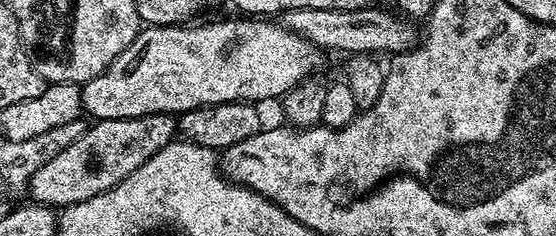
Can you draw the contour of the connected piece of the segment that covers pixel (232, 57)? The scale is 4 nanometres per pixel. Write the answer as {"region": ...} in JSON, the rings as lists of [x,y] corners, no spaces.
{"region":[[[238,19],[242,21],[210,21],[207,25],[188,25],[192,23],[179,23],[176,25],[156,25],[146,27],[141,30],[127,49],[121,53],[115,61],[108,66],[103,73],[96,75],[92,80],[85,82],[81,86],[82,107],[87,114],[94,116],[95,122],[115,121],[125,117],[146,117],[149,113],[168,113],[171,115],[181,115],[190,109],[195,109],[201,105],[219,105],[229,101],[248,101],[251,103],[263,103],[273,99],[281,99],[292,87],[299,85],[299,82],[307,80],[310,73],[318,65],[318,54],[320,49],[308,39],[301,37],[299,33],[293,33],[291,29],[274,19]]]}

